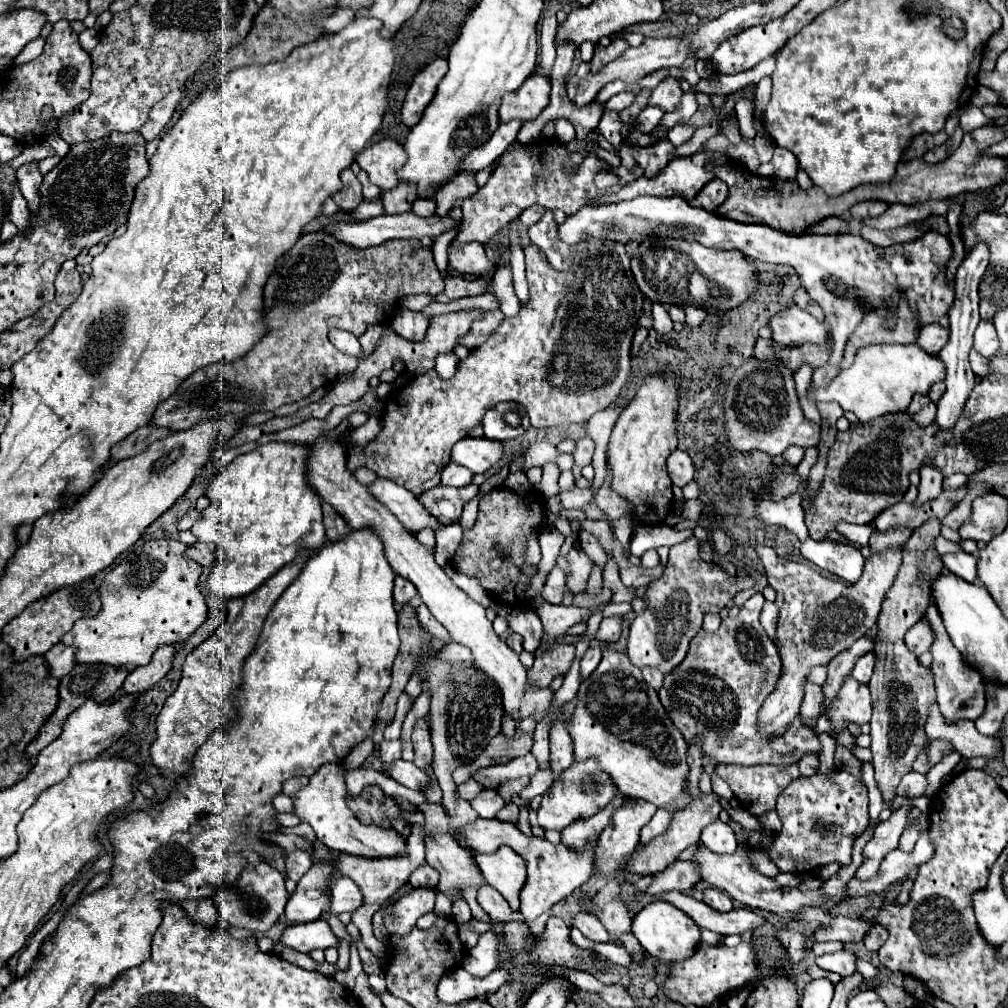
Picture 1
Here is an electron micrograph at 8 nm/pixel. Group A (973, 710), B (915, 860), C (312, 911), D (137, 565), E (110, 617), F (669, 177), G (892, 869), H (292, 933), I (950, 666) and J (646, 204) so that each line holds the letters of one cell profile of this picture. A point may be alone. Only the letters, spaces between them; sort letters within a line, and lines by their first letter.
A I
B G
C
D E
F
H
J

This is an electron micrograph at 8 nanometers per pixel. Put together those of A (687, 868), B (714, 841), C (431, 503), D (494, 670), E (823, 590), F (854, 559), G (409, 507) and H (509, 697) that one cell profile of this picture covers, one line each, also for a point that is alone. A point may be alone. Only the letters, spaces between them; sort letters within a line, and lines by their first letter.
A
B
C
D H
E
F
G

